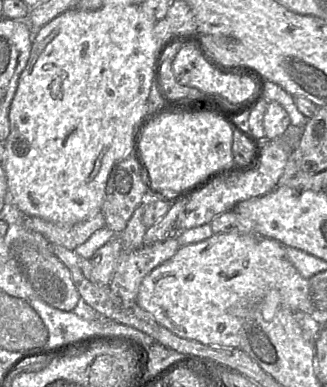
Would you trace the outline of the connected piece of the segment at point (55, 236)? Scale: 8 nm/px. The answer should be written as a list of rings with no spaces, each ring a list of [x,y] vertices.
[[[102,210],[89,218],[72,225],[58,225],[39,217],[25,216],[25,226],[42,234],[50,243],[74,250],[97,230],[106,226]]]

